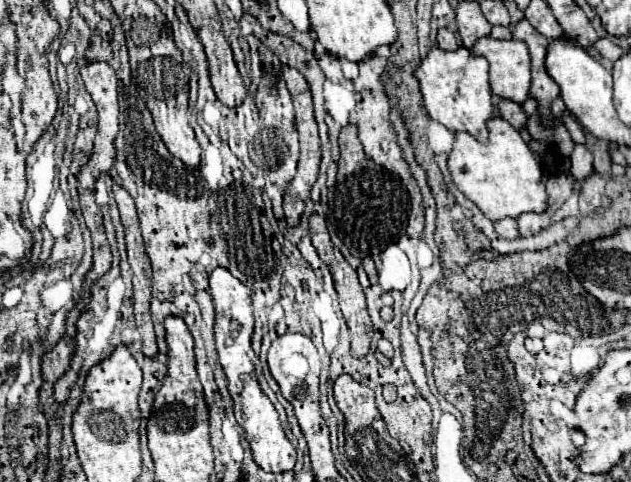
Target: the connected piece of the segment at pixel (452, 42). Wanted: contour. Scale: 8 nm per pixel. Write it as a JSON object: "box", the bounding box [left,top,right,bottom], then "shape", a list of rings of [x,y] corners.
{"box":[438,28,460,50],"shape":[[[448,28],[438,30],[438,44],[440,44],[442,50],[456,50],[460,46],[456,34],[452,30],[448,30]]]}

